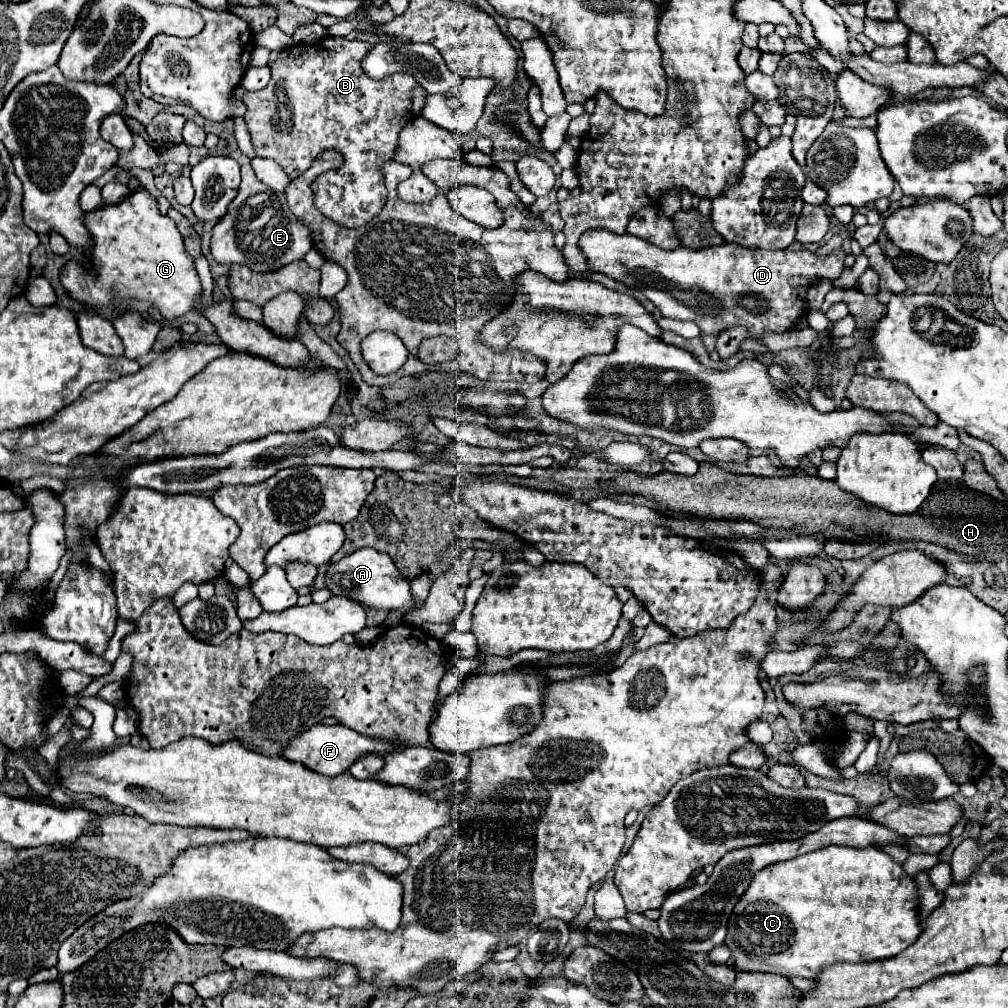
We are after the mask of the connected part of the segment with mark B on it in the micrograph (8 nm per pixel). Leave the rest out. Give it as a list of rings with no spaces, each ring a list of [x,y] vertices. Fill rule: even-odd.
[[[324,38],[318,44],[294,44],[278,54],[278,58],[270,64],[272,80],[264,90],[246,92],[244,104],[248,106],[244,120],[248,134],[252,138],[256,156],[272,158],[278,162],[290,178],[298,178],[304,174],[314,158],[324,150],[338,150],[344,156],[344,166],[320,175],[312,183],[316,192],[316,206],[320,212],[334,222],[356,228],[368,224],[386,202],[386,186],[382,184],[382,174],[378,168],[392,160],[398,132],[406,126],[408,120],[418,116],[422,104],[426,100],[426,92],[420,84],[402,72],[386,76],[382,80],[372,80],[362,70],[362,58],[372,50],[370,42],[348,42],[346,38]]]

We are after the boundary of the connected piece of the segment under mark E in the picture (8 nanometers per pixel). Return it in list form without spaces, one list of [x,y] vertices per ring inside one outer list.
[[[250,164],[242,166],[242,184],[240,184],[240,192],[234,198],[234,202],[228,208],[228,214],[216,224],[214,234],[212,234],[212,256],[216,262],[220,264],[246,264],[248,268],[256,270],[256,272],[270,272],[270,270],[278,270],[294,260],[302,260],[304,254],[312,248],[312,240],[310,240],[310,230],[294,216],[294,212],[288,208],[286,204],[286,196],[278,194],[274,190],[270,190],[268,186],[264,186]]]

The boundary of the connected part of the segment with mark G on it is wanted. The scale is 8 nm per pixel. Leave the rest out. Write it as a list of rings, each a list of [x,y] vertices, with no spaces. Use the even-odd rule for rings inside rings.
[[[146,190],[132,192],[120,204],[88,212],[86,228],[94,238],[90,262],[96,272],[84,270],[80,262],[68,262],[60,274],[64,288],[76,300],[98,308],[114,296],[122,300],[132,296],[152,302],[168,320],[186,314],[188,308],[200,310],[202,286],[194,260],[184,248],[174,220],[158,212],[156,200]]]

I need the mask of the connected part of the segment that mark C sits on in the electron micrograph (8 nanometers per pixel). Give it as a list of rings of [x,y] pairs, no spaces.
[[[826,846],[758,872],[754,884],[750,884],[746,896],[742,896],[730,916],[726,944],[736,960],[736,970],[746,968],[746,972],[812,978],[826,964],[874,962],[896,956],[912,946],[920,934],[918,886],[916,880],[904,872],[902,864],[894,862],[876,846]]]

